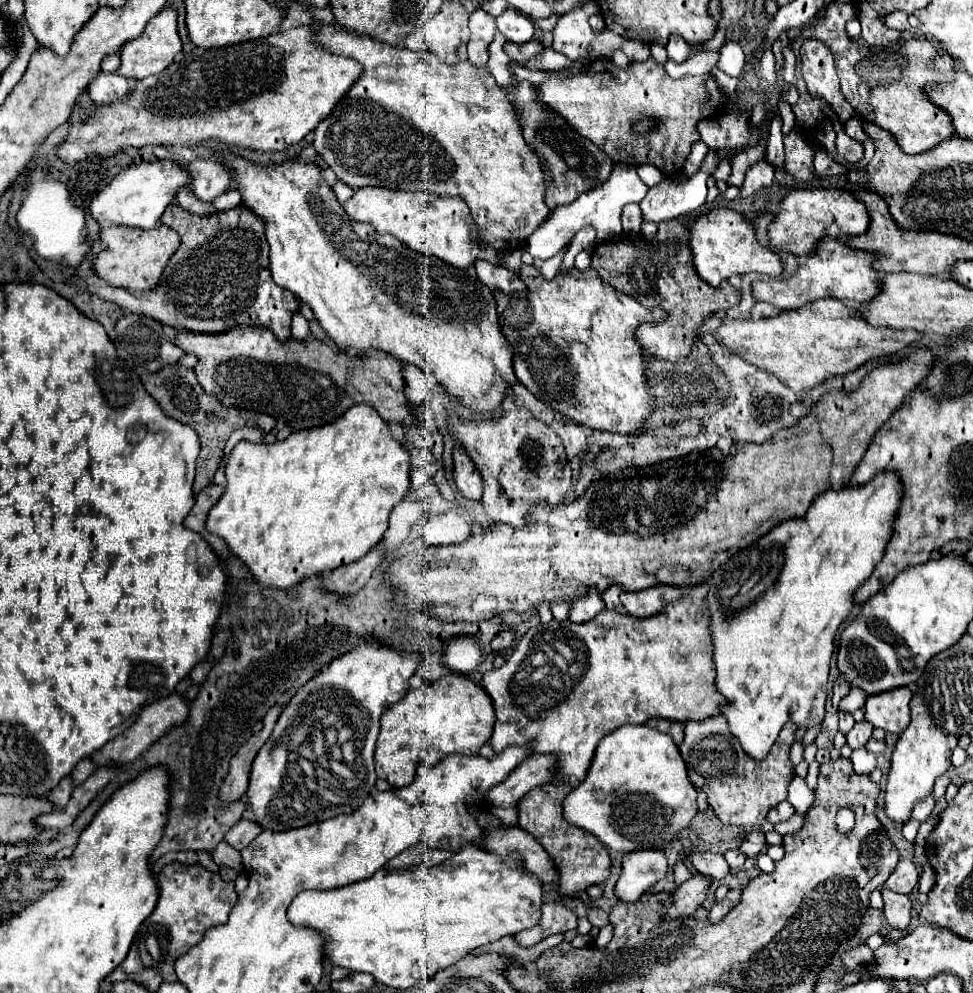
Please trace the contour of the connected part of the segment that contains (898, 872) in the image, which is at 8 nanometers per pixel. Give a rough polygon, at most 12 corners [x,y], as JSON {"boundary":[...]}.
{"boundary":[[899,861],[885,887],[911,895],[919,883],[919,869]]}

